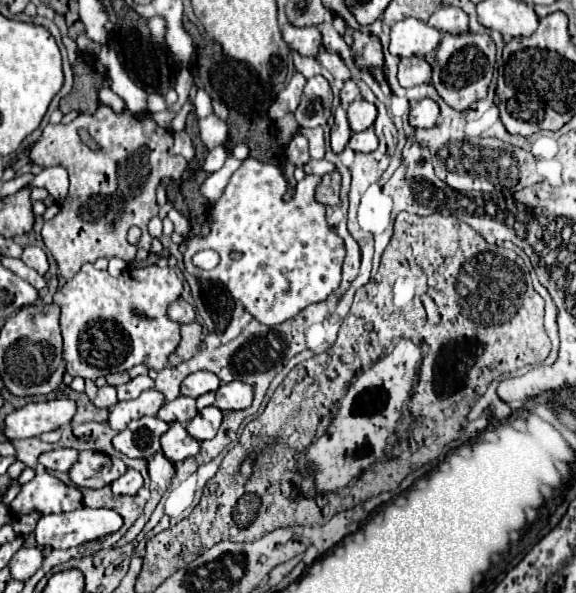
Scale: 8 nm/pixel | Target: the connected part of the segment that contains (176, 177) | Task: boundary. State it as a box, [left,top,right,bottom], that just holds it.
[30,105,188,279]

